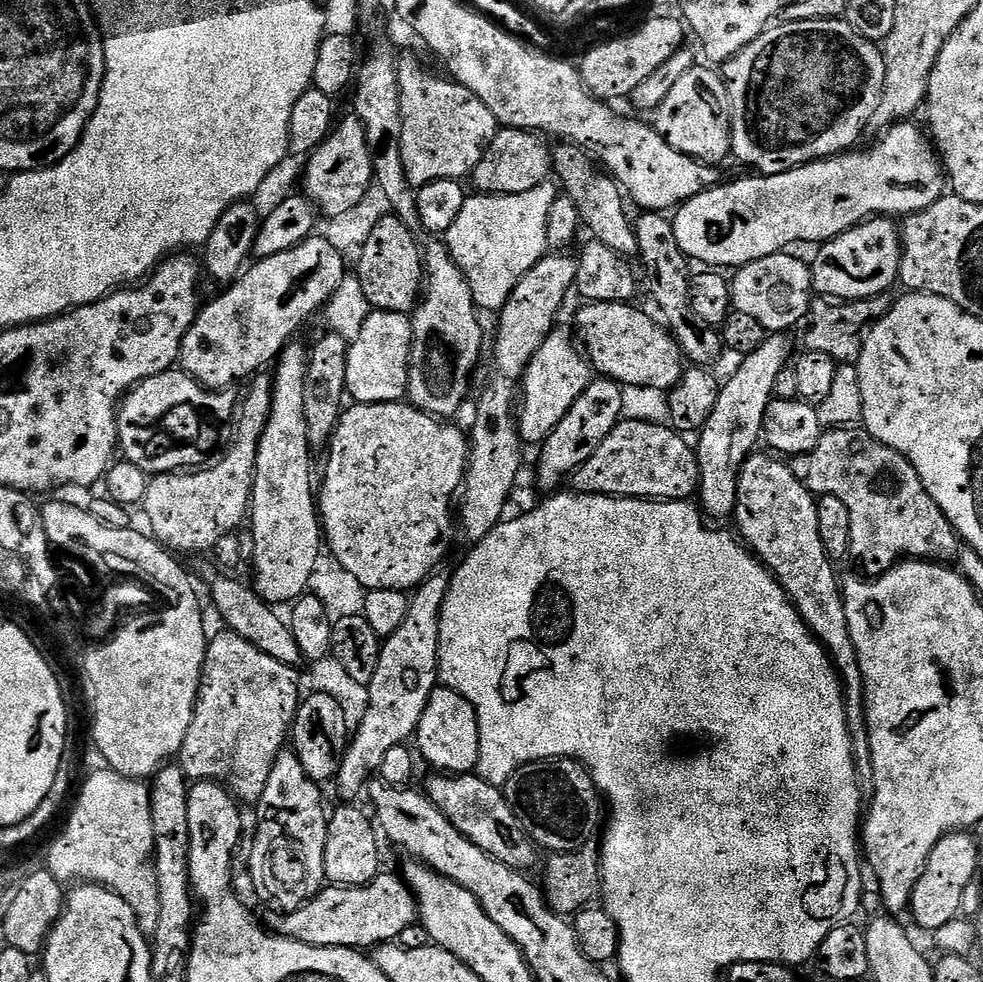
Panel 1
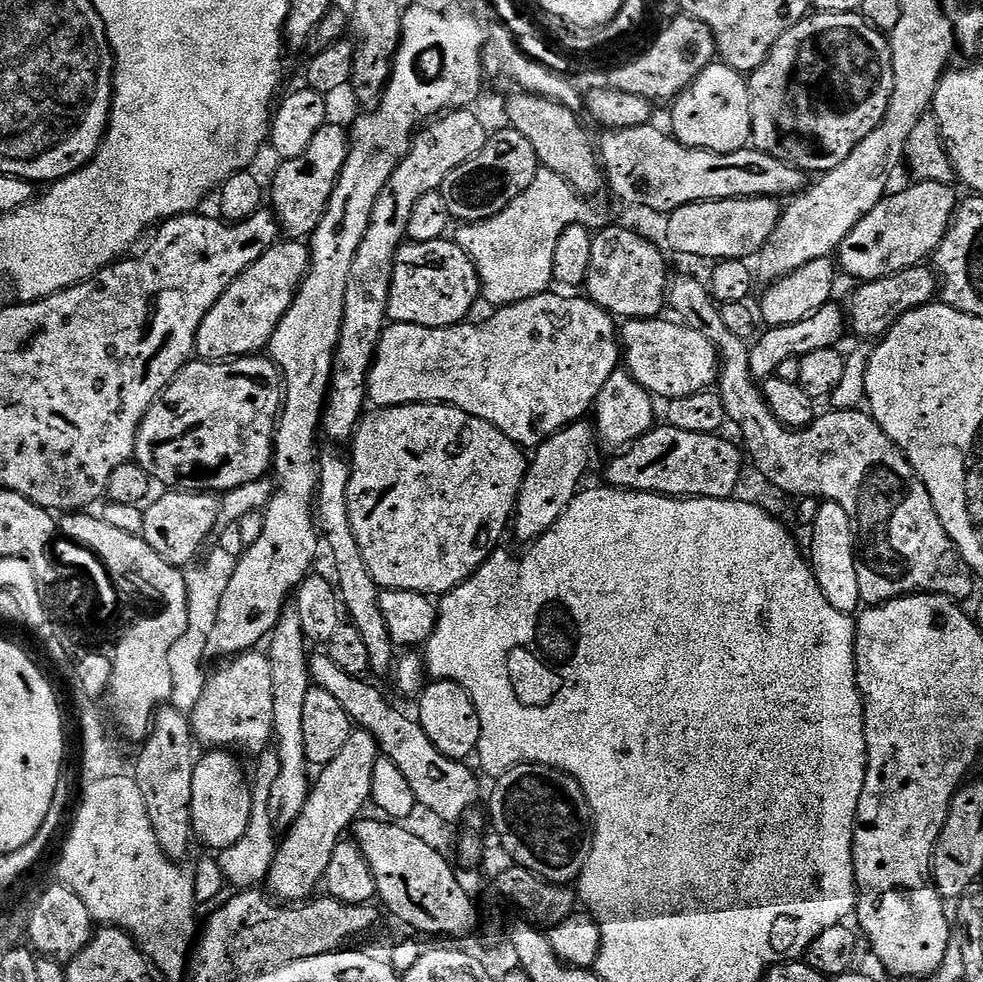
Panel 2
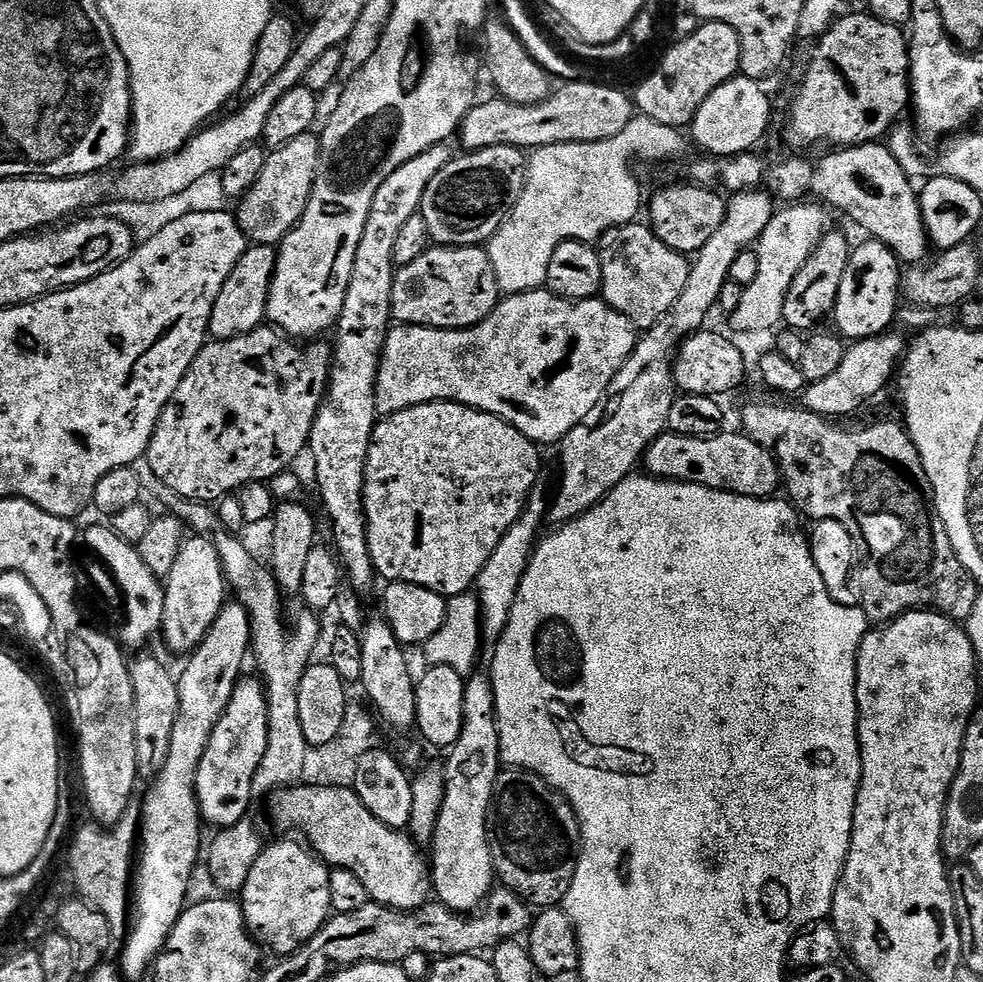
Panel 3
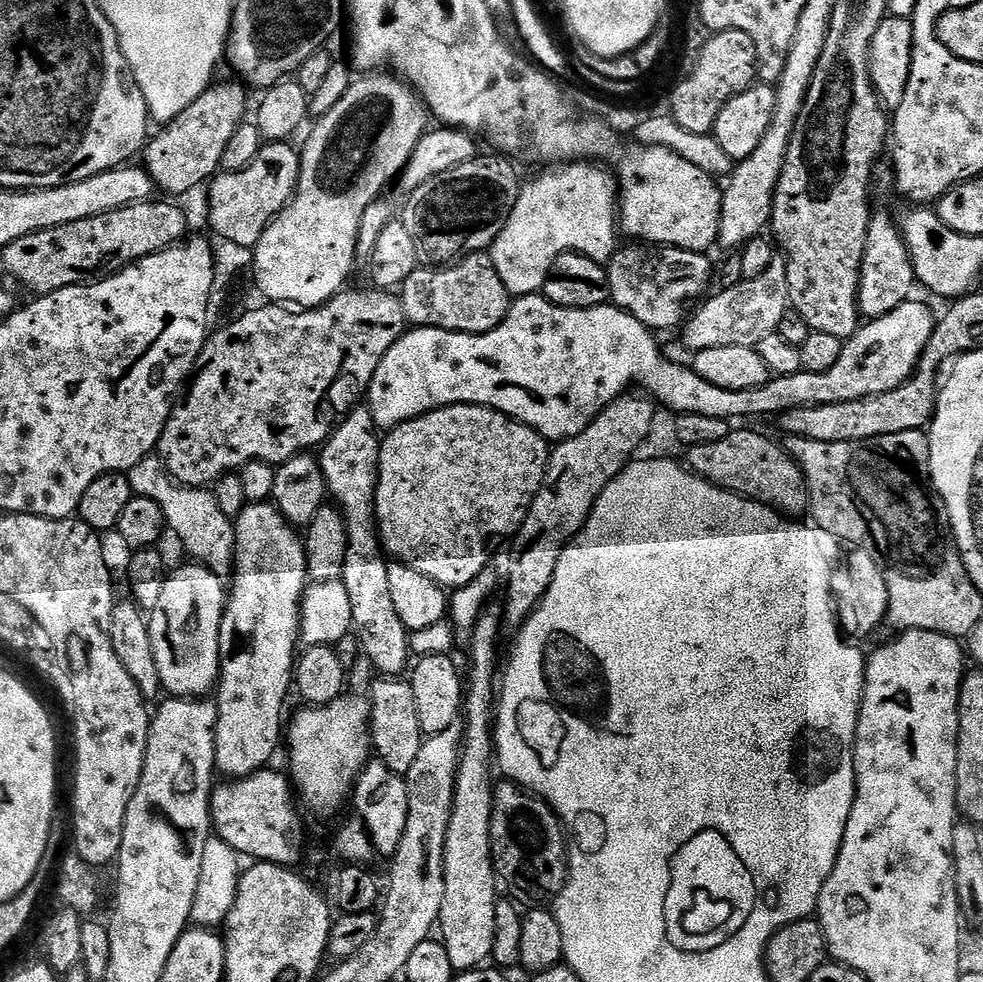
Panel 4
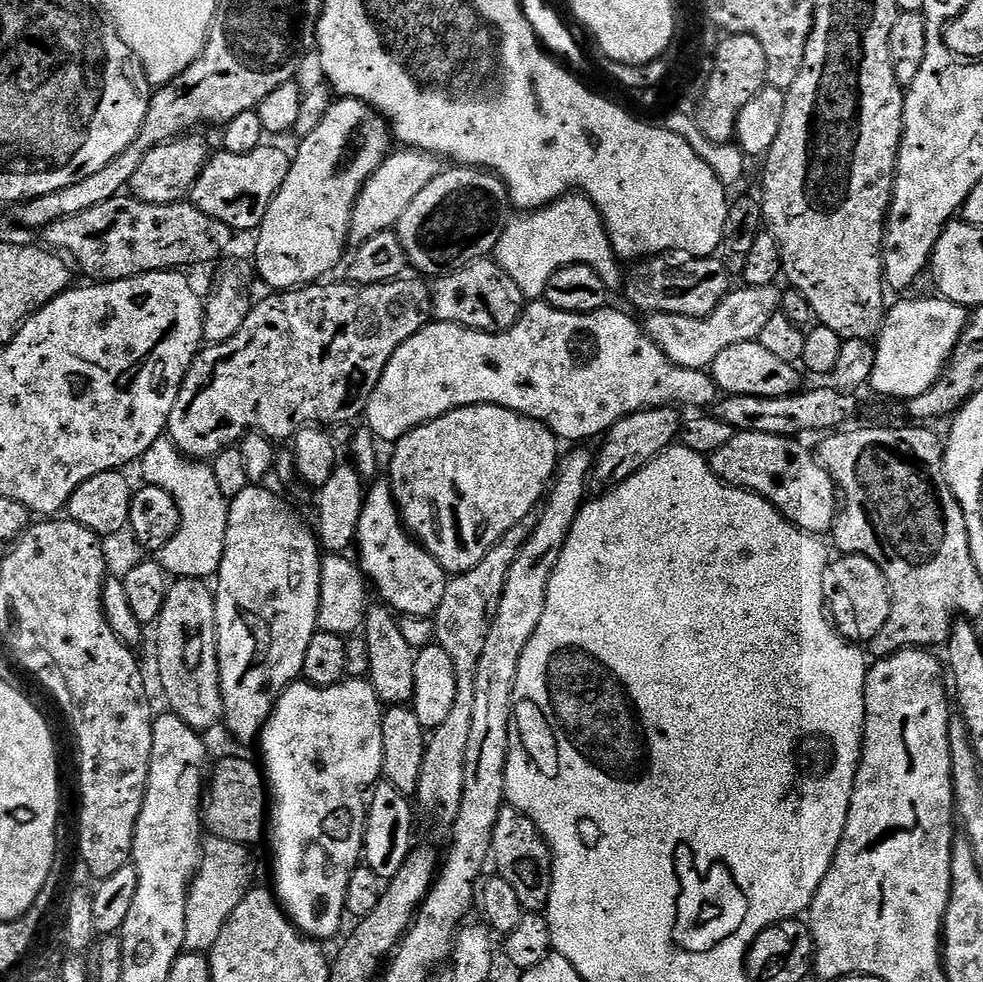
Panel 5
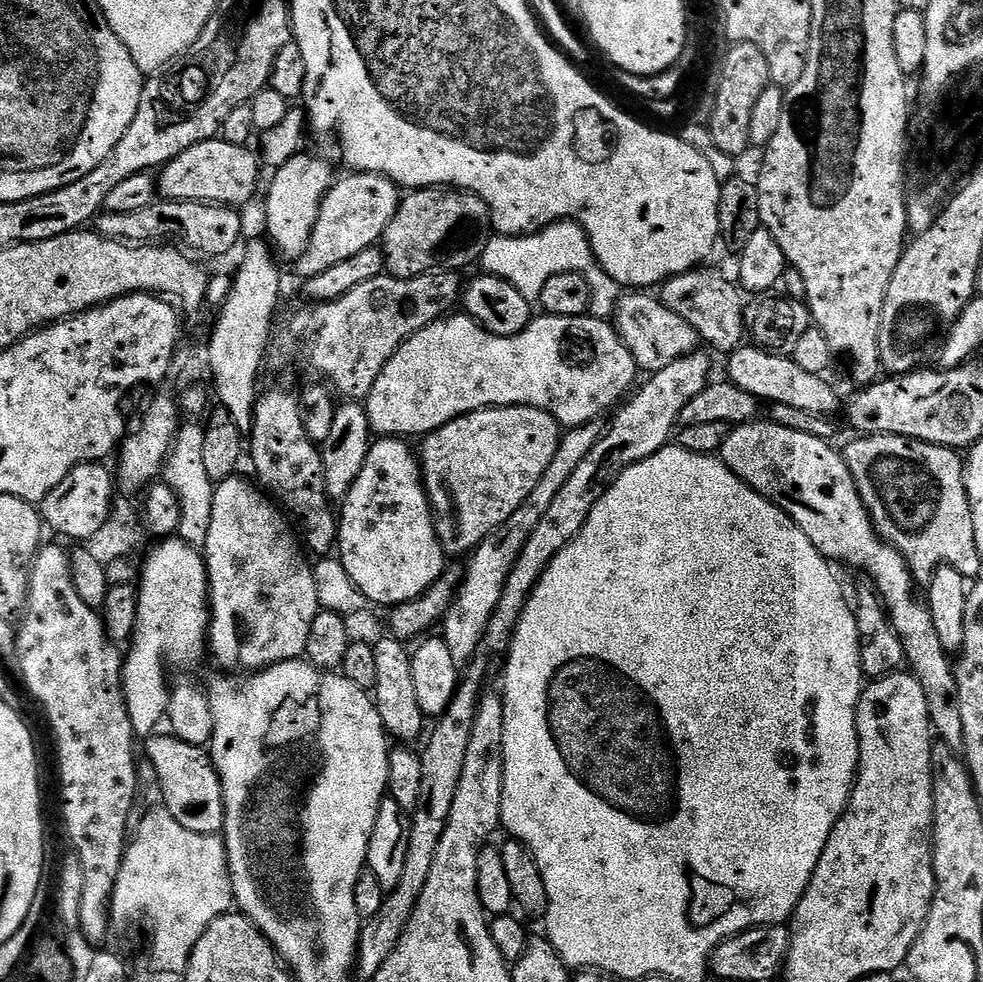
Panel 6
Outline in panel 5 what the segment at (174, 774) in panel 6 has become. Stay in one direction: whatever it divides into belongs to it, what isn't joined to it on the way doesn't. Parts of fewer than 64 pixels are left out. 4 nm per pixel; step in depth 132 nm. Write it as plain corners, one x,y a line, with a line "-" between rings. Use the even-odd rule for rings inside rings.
220,760
216,769
211,769
210,779
206,784
206,795
202,800
202,824
208,828
213,837
218,840
229,840
235,844
252,846
260,836
260,831
266,828
266,794
262,781
262,772
248,760

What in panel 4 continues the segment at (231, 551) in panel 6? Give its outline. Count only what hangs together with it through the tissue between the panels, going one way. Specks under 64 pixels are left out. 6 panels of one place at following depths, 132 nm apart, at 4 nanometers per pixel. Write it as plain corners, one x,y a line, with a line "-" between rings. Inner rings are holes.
250,504
242,510
242,514
234,517
236,529
236,562
230,577
230,591
227,593
227,604
224,605
224,617
220,628
220,672
218,691
215,693
216,701
216,770
224,778
239,778
251,776
253,772
261,771
272,760
276,747
282,744
282,724
280,719
284,716
284,699
294,688
294,665
298,659
298,641
300,640
300,602
304,598
304,590
308,587
308,571
306,570
306,550
301,533
276,509
275,504

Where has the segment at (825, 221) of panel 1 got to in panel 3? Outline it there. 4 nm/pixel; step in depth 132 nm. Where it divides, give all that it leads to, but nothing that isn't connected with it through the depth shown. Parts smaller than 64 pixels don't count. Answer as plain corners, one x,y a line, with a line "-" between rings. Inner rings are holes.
691,182
672,184
653,194
650,227
656,237
666,242
666,246
670,246
675,252
695,254
702,246
706,246
706,242
710,242
718,226
722,226
725,207
725,197
711,187

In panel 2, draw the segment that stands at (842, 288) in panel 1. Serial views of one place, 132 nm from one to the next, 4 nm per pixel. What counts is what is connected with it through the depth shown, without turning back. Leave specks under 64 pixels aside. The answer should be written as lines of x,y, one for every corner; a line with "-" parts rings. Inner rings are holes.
921,180
912,182
901,192
885,195
840,244
839,271
853,276
856,282
867,282
923,265
927,261
924,259
927,256
929,259
944,241
944,235
952,224
958,207
958,195
954,188
951,183

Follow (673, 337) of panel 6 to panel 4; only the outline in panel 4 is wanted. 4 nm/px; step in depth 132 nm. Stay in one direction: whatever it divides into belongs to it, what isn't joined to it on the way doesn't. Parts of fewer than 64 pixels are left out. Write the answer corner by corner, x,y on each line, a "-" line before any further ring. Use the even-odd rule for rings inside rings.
774,258
770,262
766,274
762,274
753,280
743,279
740,284
732,289
720,290
717,293
717,296
710,297
697,312
695,309
687,317
686,323
683,325
684,344
689,348
689,353
695,354
702,350
714,350
714,346
746,346
747,348
755,348
758,342
762,342
762,338
766,338
766,334
777,331
781,327
779,324
783,322
784,315
790,312
787,263
783,259

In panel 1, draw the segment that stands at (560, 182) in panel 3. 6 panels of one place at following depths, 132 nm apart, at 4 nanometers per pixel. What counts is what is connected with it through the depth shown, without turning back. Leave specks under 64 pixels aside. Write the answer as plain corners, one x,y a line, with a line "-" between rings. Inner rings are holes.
545,182
534,186
534,190
526,190
522,194
506,194
505,196
489,196
472,194
465,199
462,214
450,226
446,234
448,253
456,260
456,265
464,272
464,277
472,285
472,297
476,299
477,309
493,308
499,310
511,298
513,290
520,279
532,269
539,260
544,259
548,247
548,219
551,207
558,195
555,183

